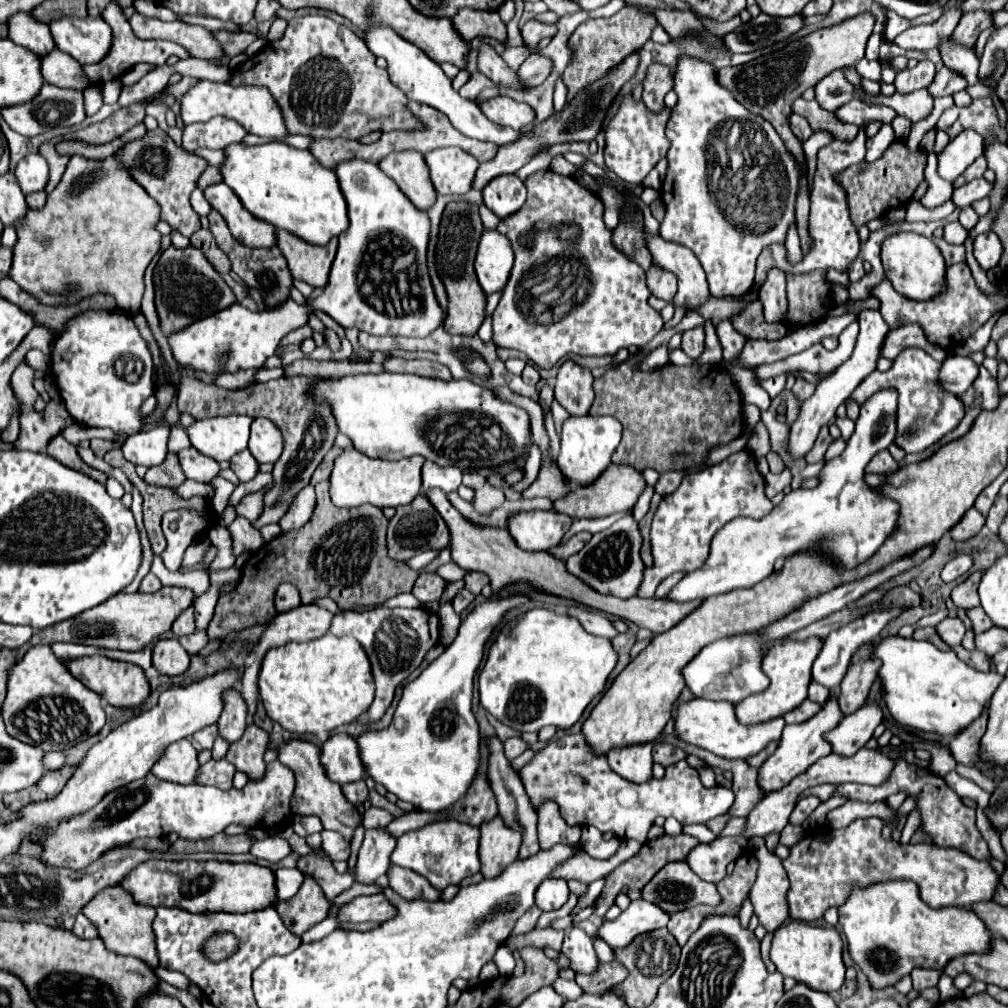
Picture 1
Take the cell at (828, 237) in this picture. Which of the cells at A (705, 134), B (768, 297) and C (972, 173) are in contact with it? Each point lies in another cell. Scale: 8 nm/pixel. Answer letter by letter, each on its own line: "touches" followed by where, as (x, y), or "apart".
A: touches (758, 257)
B: touches (768, 273)
C: apart

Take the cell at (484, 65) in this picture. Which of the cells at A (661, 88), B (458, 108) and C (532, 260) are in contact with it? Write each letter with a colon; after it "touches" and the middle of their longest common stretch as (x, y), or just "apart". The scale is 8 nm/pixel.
A: apart
B: apart
C: apart

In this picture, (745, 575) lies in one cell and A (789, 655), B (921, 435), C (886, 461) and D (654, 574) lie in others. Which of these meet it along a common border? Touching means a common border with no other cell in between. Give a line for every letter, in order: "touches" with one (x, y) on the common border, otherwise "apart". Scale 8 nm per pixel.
A: apart
B: touches (896, 407)
C: touches (872, 457)
D: touches (721, 528)

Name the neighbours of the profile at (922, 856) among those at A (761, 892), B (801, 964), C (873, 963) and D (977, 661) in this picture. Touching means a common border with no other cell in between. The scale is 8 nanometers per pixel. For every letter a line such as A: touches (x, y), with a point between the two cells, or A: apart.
A: touches (788, 888)
B: touches (798, 920)
C: touches (908, 880)
D: apart

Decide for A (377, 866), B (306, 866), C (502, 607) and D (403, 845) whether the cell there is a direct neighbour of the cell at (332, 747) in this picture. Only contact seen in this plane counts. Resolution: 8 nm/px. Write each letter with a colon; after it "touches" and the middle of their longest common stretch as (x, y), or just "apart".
A: apart
B: apart
C: touches (361, 758)
D: apart

